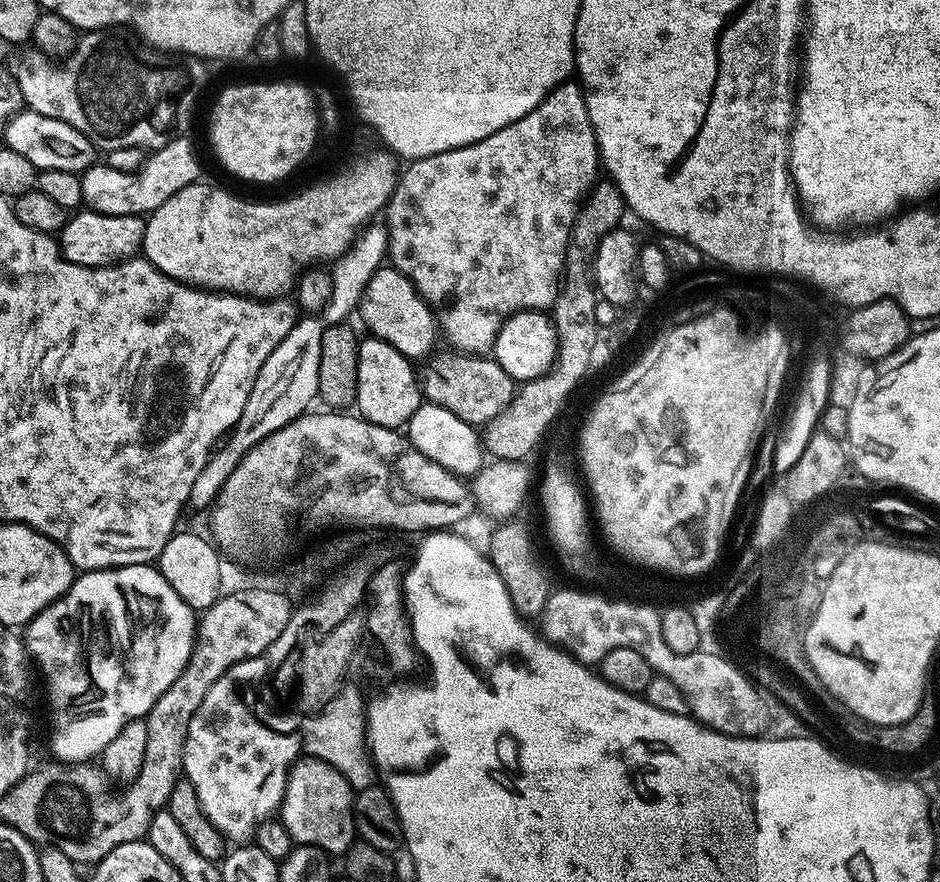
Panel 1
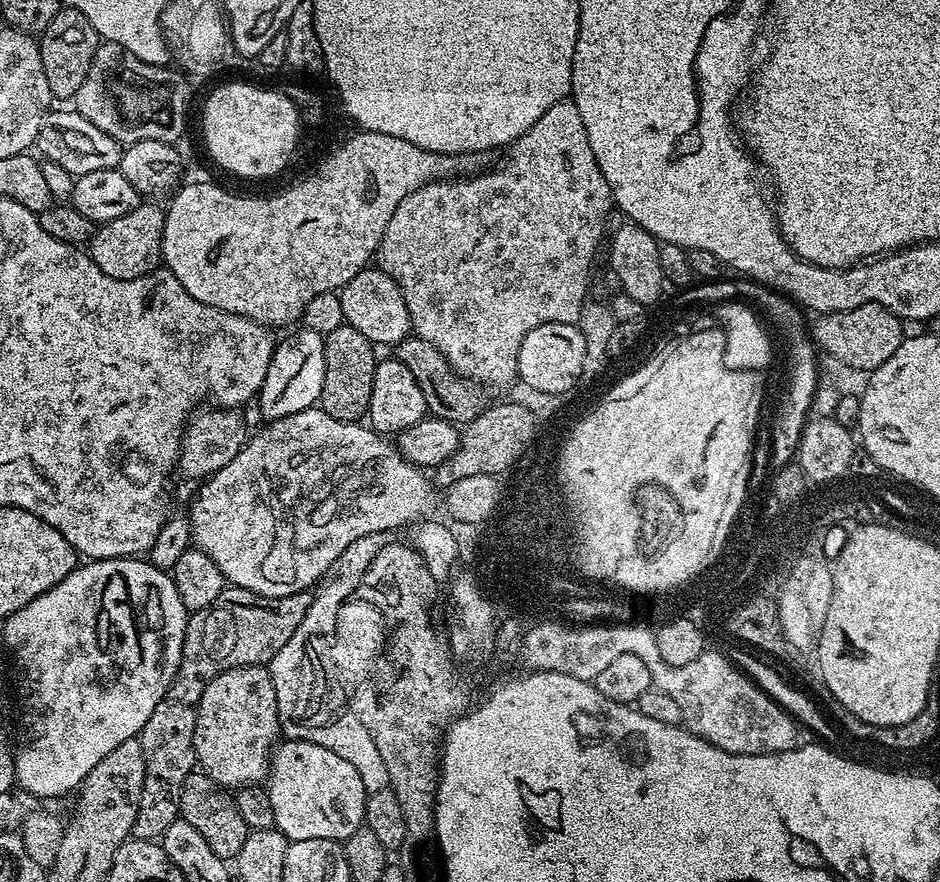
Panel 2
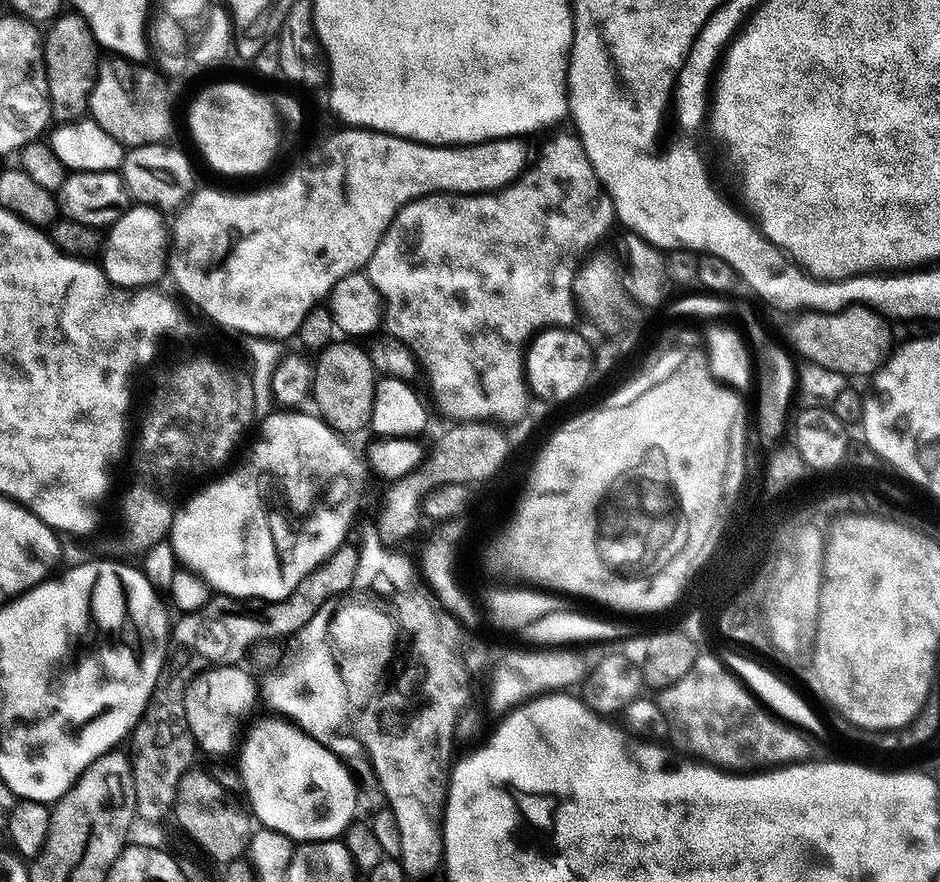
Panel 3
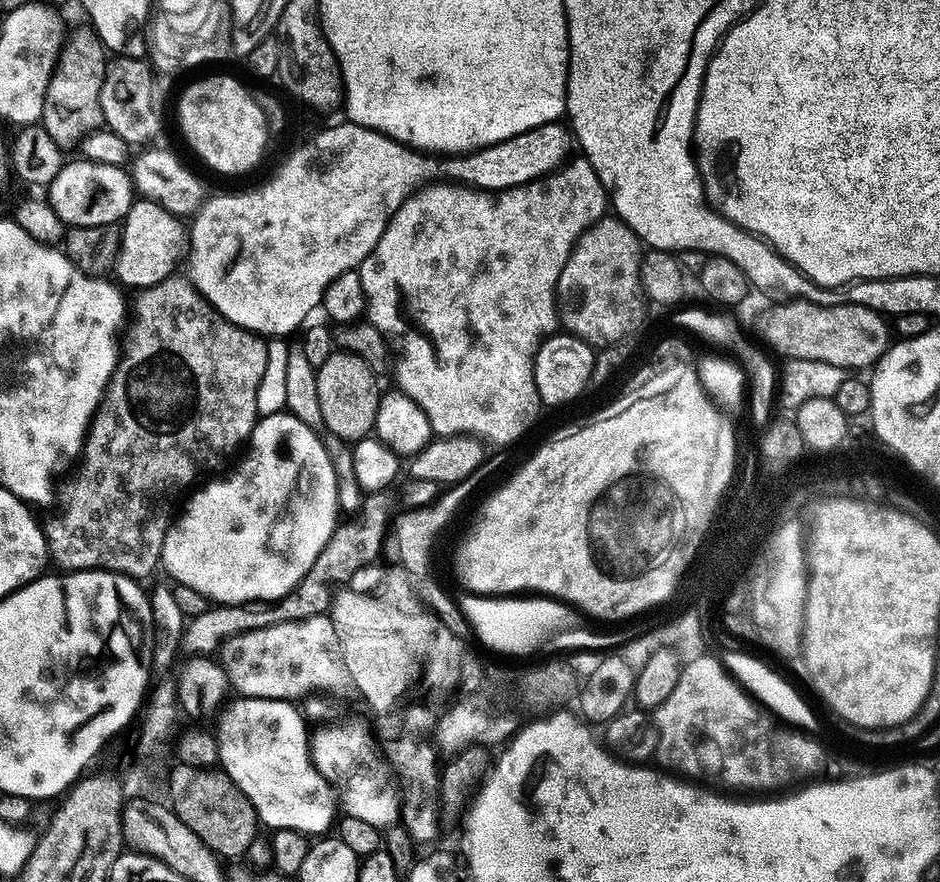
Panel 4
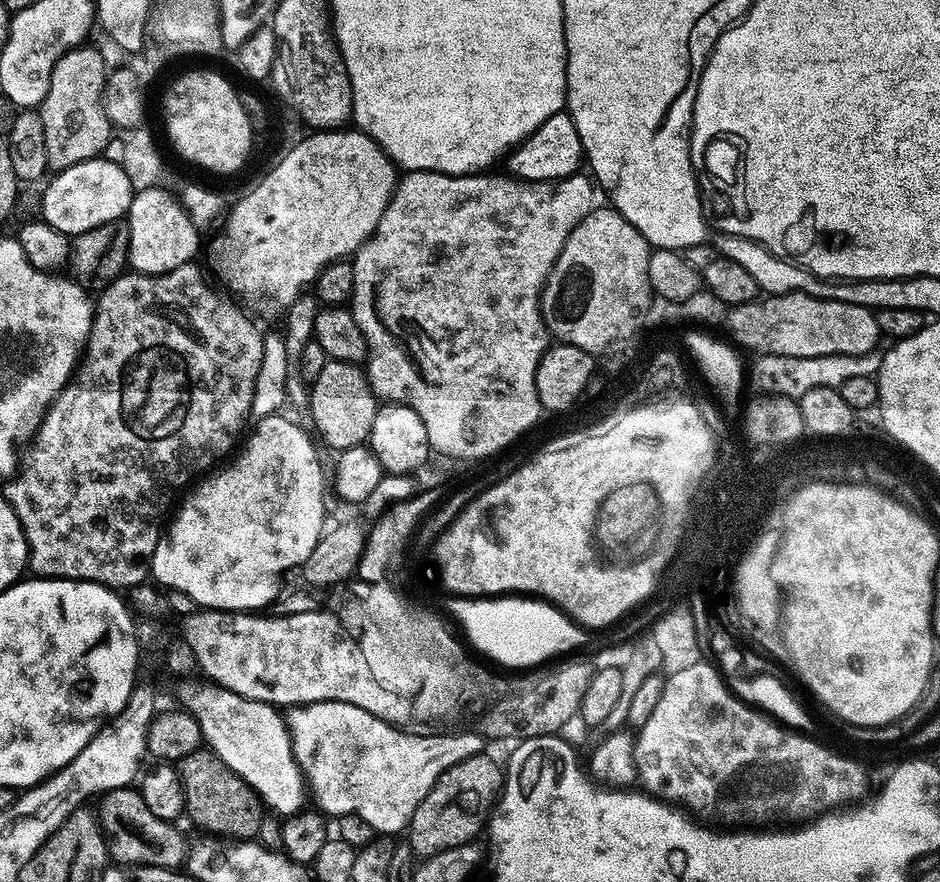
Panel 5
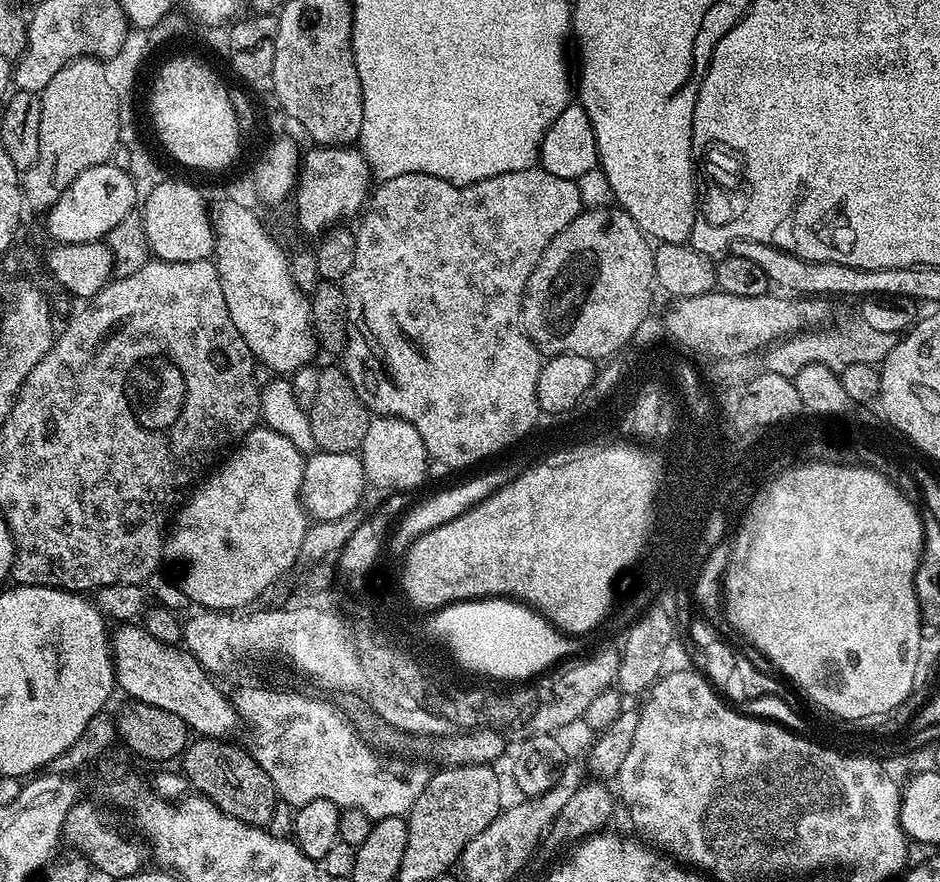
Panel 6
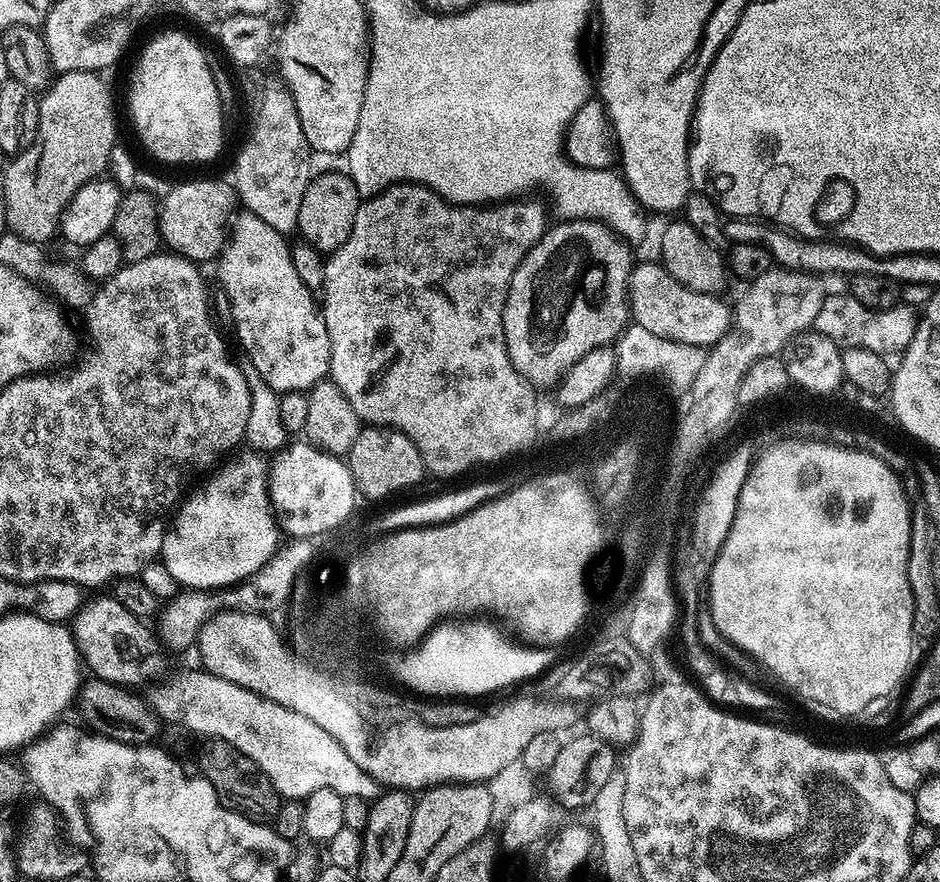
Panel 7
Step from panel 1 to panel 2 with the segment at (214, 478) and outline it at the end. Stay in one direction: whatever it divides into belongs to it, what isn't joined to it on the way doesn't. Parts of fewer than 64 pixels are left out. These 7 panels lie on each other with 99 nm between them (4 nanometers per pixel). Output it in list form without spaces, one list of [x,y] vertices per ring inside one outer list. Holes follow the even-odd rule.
[[[299,327],[273,347],[266,378],[256,395],[256,403],[264,420],[271,422],[300,413],[313,407],[321,396],[322,379],[325,374],[324,339],[316,331]]]

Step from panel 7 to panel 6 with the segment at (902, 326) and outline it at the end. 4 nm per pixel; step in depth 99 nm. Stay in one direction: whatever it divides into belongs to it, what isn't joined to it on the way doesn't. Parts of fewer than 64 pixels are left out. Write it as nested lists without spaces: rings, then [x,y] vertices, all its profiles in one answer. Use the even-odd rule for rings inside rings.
[[[859,318],[846,321],[841,328],[832,327],[808,330],[771,345],[759,357],[759,367],[770,374],[794,378],[798,370],[802,370],[802,366],[807,364],[821,364],[837,370],[855,364],[879,365],[890,354],[890,350],[894,350],[898,339],[897,333],[886,334],[883,330],[874,330],[874,326],[869,326],[865,320]]]

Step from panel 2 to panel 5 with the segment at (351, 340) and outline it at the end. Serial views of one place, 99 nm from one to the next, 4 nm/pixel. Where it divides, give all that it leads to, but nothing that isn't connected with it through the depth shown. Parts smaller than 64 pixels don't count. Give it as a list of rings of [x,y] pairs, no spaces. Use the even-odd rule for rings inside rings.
[[[328,360],[326,366],[322,366],[322,374],[310,385],[308,393],[307,411],[312,411],[312,424],[316,427],[315,435],[324,439],[324,444],[328,448],[343,450],[346,448],[359,448],[367,441],[370,430],[374,426],[374,414],[378,407],[376,396],[372,392],[372,387],[368,381],[365,369],[360,364],[350,362],[338,362]]]

